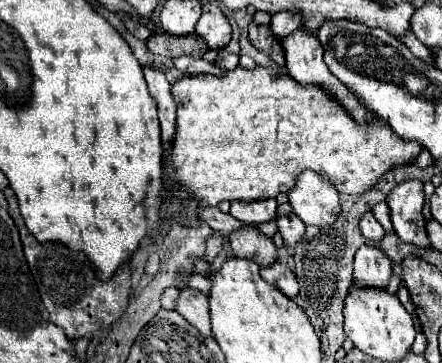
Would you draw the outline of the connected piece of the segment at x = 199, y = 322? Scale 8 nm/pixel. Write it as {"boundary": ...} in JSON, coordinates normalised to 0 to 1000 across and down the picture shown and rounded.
{"boundary":[[[407,793],[398,854],[452,915],[480,926],[475,909],[475,848],[471,848],[471,815],[439,793]]]}

